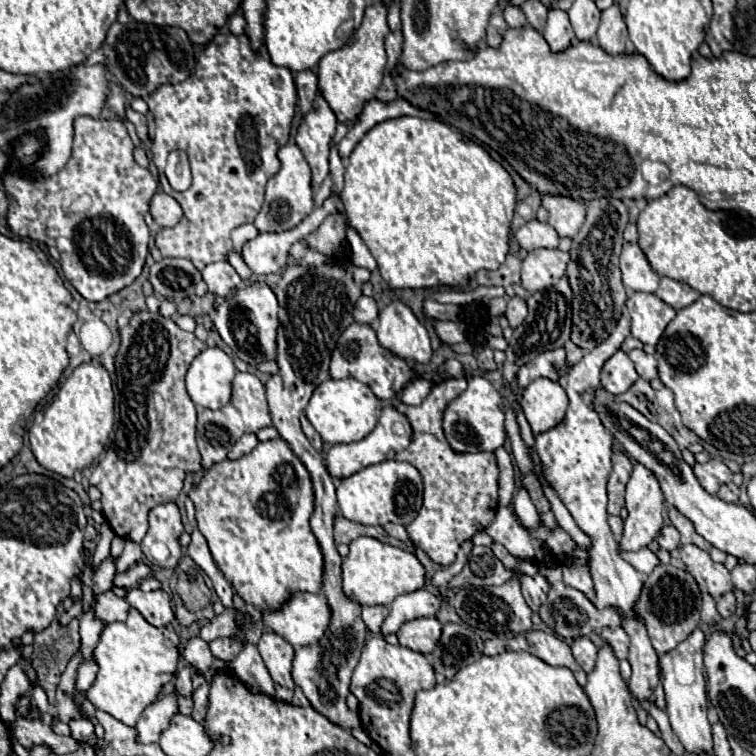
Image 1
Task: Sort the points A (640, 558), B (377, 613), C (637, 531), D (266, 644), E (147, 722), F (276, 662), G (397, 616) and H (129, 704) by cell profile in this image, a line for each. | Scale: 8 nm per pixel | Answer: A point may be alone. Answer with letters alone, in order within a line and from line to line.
A
B
C
D F
E
G
H

